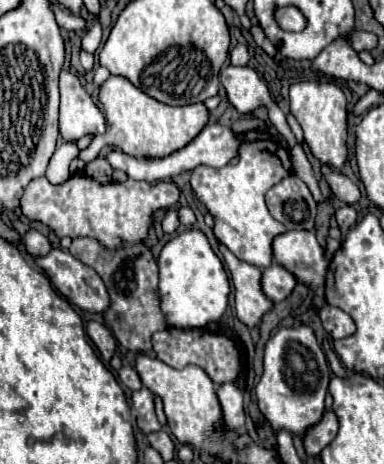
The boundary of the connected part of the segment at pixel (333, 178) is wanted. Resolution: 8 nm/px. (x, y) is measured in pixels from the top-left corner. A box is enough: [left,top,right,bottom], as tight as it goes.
[323,165,361,205]

